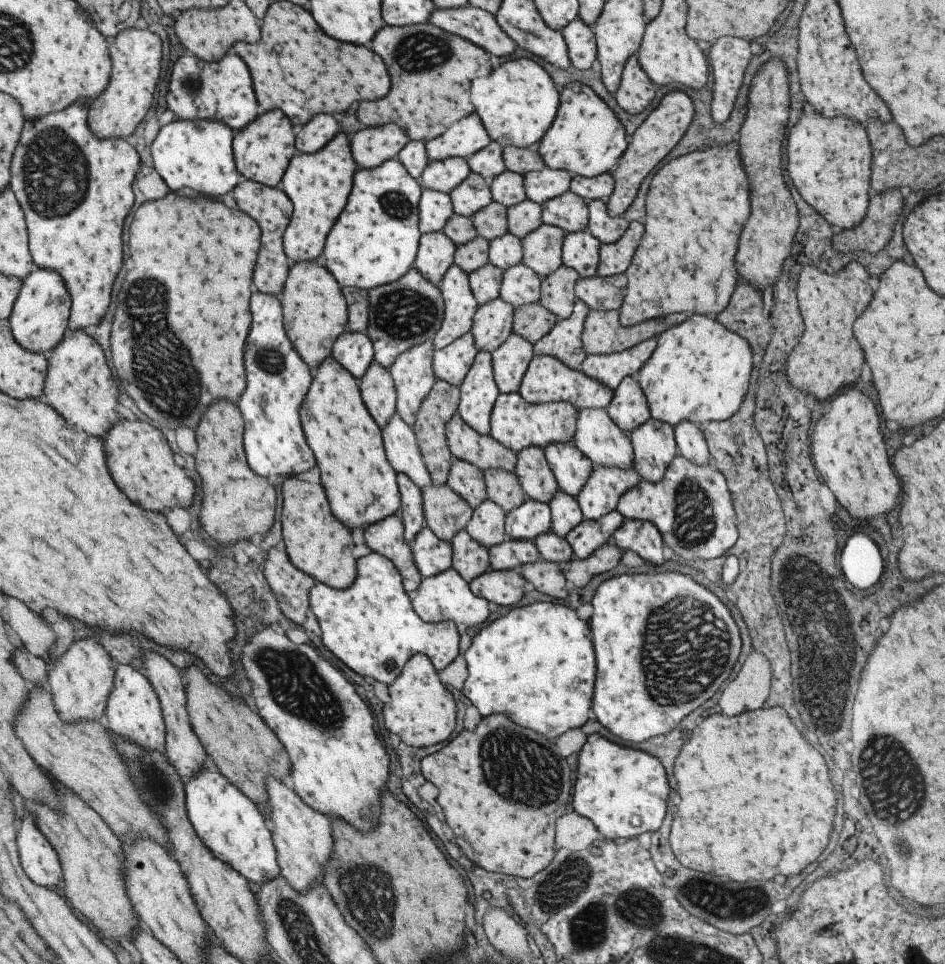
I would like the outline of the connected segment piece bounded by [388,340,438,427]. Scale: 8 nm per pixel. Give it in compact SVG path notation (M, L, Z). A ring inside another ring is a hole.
M433 340L402 352L388 369L396 390L395 413L413 427L422 402L437 382L433 372Z

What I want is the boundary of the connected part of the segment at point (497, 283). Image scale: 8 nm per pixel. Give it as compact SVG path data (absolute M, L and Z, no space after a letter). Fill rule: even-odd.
M490 263L469 274L470 289L479 306L499 297L502 280L503 271Z

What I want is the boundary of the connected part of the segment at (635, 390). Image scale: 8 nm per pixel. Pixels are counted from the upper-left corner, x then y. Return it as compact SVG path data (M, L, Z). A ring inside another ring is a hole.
M628 376L618 386L606 412L610 420L627 434L631 434L651 418L646 396L635 376Z

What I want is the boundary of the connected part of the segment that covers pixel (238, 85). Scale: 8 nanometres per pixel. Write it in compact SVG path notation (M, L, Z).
M226 54L220 62L182 56L172 68L166 101L178 120L222 122L232 131L244 130L264 113L256 100L248 66L236 54Z

